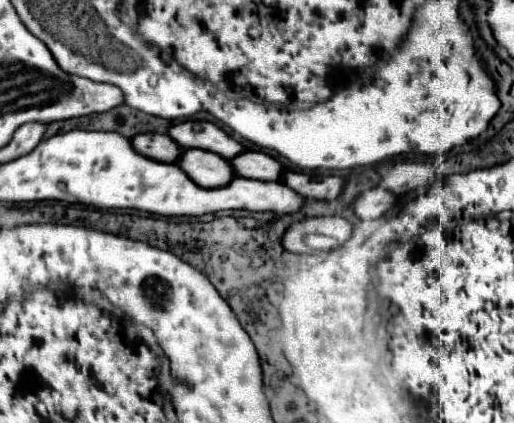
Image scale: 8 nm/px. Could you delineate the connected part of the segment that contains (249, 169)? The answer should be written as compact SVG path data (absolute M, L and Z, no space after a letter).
M258 150L236 156L232 160L232 166L238 176L264 180L264 182L278 182L284 172L284 166L276 158L272 158L264 152L258 152Z

